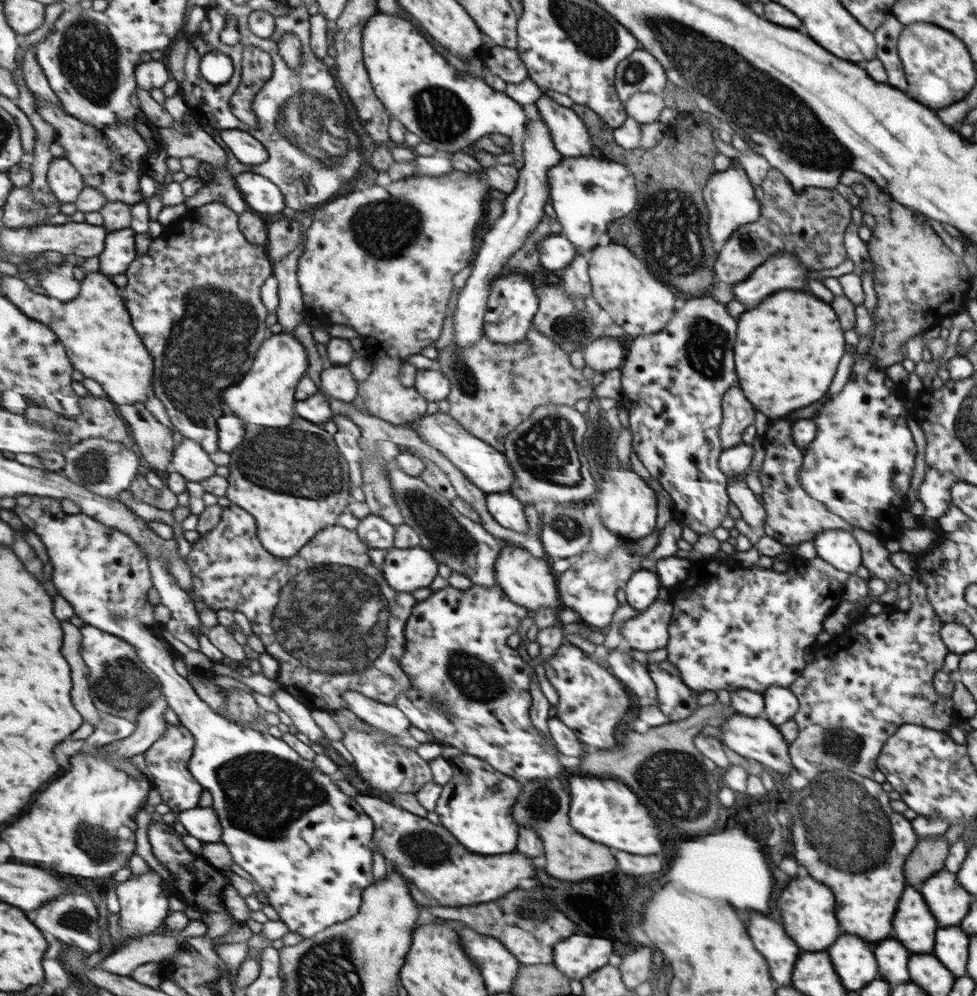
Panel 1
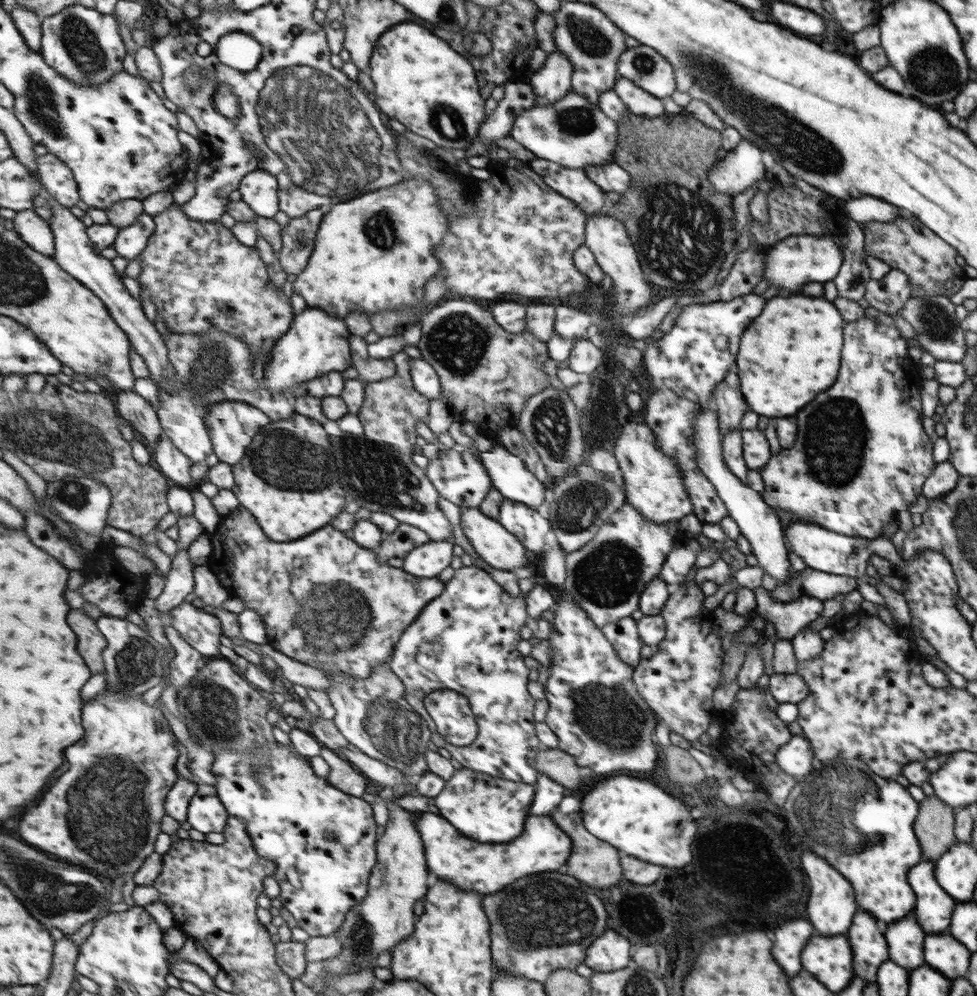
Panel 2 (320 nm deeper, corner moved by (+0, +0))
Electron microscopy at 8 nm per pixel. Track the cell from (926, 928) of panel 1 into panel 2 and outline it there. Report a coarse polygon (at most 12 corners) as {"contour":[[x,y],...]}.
{"contour":[[933,863],[909,872],[912,912],[926,935],[947,931],[957,900],[942,889]]}

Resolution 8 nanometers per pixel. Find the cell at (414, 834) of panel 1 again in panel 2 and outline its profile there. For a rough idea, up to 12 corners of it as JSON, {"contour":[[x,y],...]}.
{"contour":[[429,811],[415,824],[429,870],[465,890],[499,892],[557,870],[571,840],[549,816],[525,836],[481,844]]}

